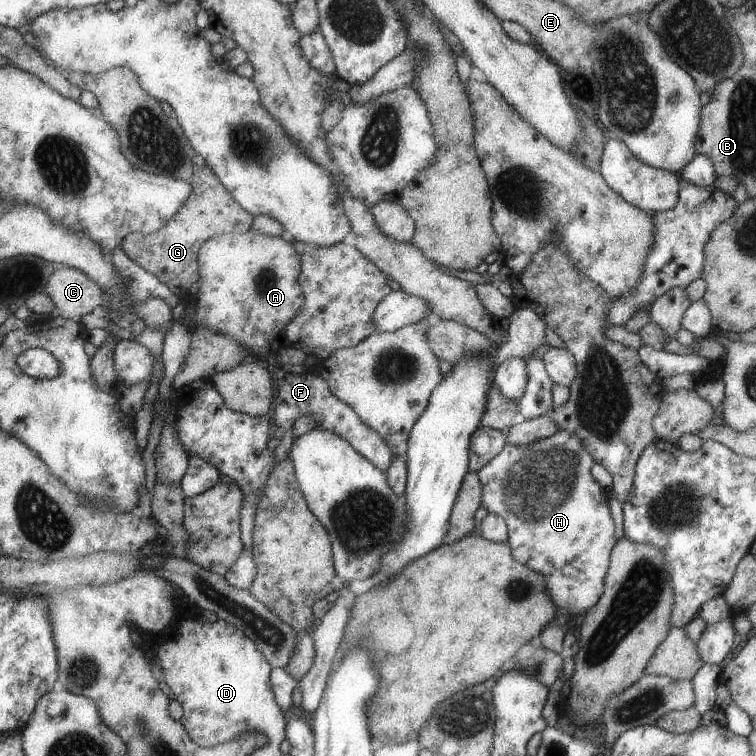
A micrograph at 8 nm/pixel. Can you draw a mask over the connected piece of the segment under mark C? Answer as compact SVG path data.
M64 266L51 273L43 289L61 319L80 319L83 314L98 311L102 304L102 291L98 283L83 271Z

